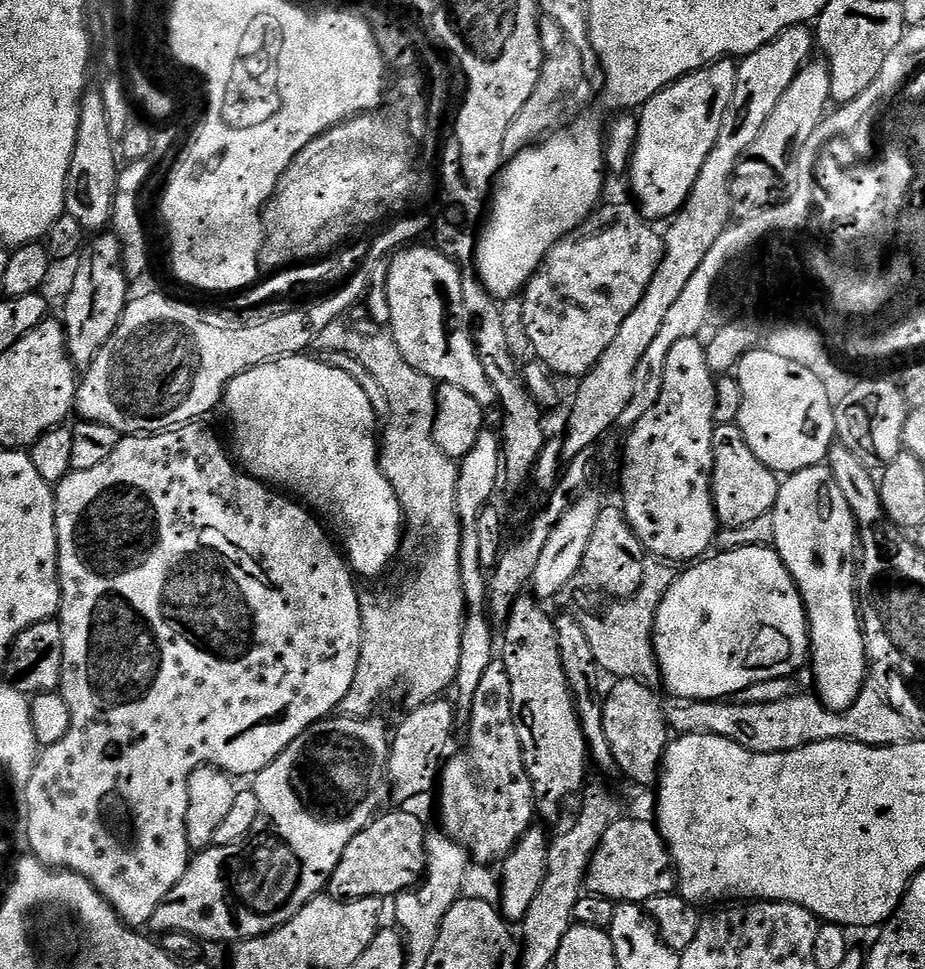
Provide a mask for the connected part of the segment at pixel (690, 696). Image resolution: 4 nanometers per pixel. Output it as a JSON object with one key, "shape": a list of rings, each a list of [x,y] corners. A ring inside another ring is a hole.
{"shape":[[[755,544],[754,546],[742,546],[741,548],[729,547],[728,552],[720,552],[709,555],[699,562],[693,563],[685,572],[677,575],[670,590],[662,598],[662,606],[658,606],[656,615],[656,634],[652,641],[656,647],[656,661],[660,663],[660,680],[673,693],[678,700],[715,700],[723,701],[725,698],[735,697],[747,687],[755,683],[770,682],[771,679],[786,679],[795,677],[795,672],[800,667],[807,665],[810,660],[810,645],[808,643],[808,615],[804,612],[804,599],[800,591],[796,589],[796,583],[792,581],[790,570],[782,562],[775,547]]]}

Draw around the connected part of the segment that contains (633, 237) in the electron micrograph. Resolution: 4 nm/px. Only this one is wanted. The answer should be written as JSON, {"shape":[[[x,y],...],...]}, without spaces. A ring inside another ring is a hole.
{"shape":[[[635,203],[606,204],[597,207],[577,231],[564,237],[549,252],[547,260],[540,265],[522,293],[525,330],[530,347],[535,359],[557,377],[587,376],[598,358],[602,358],[606,346],[614,342],[614,334],[622,330],[622,322],[626,322],[634,306],[642,302],[664,258],[663,235],[652,229],[655,227],[645,220]]]}

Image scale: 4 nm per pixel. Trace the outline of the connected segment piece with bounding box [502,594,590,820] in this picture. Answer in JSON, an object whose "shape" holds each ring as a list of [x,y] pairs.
{"shape":[[[532,594],[520,596],[518,602],[514,602],[512,612],[503,625],[502,659],[506,674],[510,674],[514,726],[518,726],[518,742],[522,742],[526,770],[536,795],[537,813],[548,820],[556,820],[560,816],[560,807],[585,787],[589,779],[590,757],[566,674],[562,670],[556,621],[540,607],[541,601]]]}

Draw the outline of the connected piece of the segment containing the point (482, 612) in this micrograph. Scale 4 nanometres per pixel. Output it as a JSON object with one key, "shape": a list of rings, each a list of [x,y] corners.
{"shape":[[[485,430],[481,432],[478,442],[470,449],[463,460],[459,461],[458,490],[456,501],[458,502],[458,514],[464,529],[462,531],[462,546],[460,547],[460,569],[462,570],[462,590],[464,591],[464,603],[466,615],[462,626],[462,650],[458,658],[458,674],[454,685],[456,700],[454,699],[454,711],[457,725],[467,726],[470,722],[470,714],[474,710],[474,693],[486,675],[486,669],[491,666],[494,659],[492,647],[497,647],[498,640],[492,637],[493,621],[490,619],[490,597],[488,594],[488,576],[486,566],[480,561],[480,542],[476,523],[484,509],[493,503],[492,495],[496,492],[496,483],[502,480],[502,445],[500,437],[495,431]]]}

